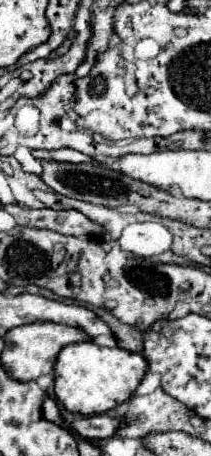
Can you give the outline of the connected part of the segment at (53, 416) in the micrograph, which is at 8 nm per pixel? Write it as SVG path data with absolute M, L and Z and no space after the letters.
M46 397L42 407L44 407L44 417L46 417L48 421L52 421L52 423L58 423L58 425L62 425L62 423L64 423L64 419L60 417L60 409L58 409L56 401L52 401L50 397Z

